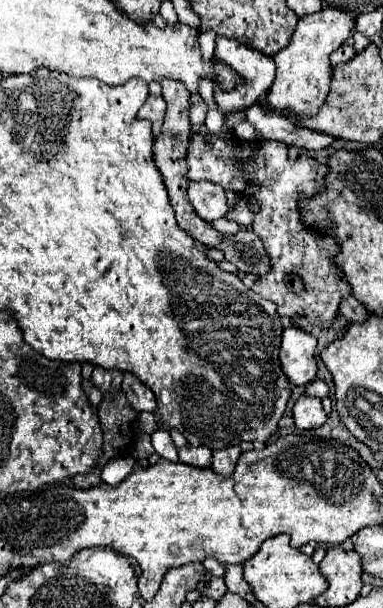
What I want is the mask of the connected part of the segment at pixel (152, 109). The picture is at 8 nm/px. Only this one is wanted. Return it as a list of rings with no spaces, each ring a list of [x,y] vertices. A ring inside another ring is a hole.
[[[149,95],[145,105],[139,109],[137,117],[139,119],[149,119],[153,123],[153,135],[159,135],[161,133],[161,123],[165,119],[165,109],[167,109],[167,105],[165,105],[165,99],[161,95],[157,95],[157,97]]]

